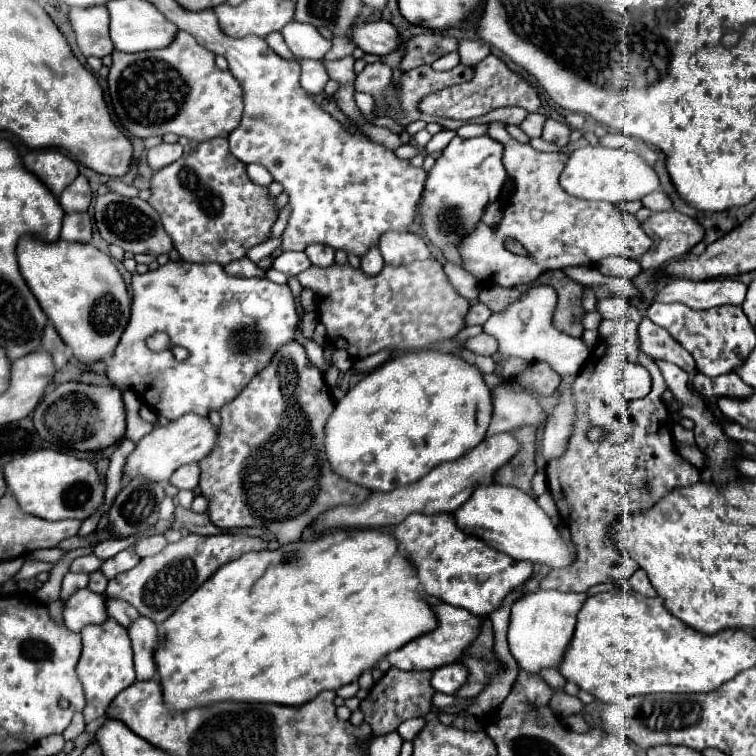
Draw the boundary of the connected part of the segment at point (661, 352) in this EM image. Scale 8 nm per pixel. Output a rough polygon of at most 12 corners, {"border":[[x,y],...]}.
{"border":[[642,318],[638,348],[687,373],[694,358],[664,328]]}

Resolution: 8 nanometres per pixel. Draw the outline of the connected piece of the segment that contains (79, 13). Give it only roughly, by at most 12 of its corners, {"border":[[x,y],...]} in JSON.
{"border":[[106,6],[72,8],[84,56],[112,54]]}

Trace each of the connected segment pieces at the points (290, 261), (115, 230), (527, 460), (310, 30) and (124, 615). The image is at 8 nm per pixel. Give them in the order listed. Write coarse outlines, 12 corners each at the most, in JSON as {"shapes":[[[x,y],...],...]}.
{"shapes":[[[284,252],[274,268],[296,276],[312,262],[304,252]],[[98,196],[100,236],[126,252],[172,250],[158,212],[142,198]],[[536,426],[510,432],[520,448],[494,482],[530,494]],[[292,20],[280,34],[296,58],[322,60],[332,42]],[[110,596],[106,612],[124,628],[138,618],[128,602]]]}

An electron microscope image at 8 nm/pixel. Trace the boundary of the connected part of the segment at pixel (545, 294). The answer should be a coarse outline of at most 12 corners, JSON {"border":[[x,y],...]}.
{"border":[[534,286],[484,332],[504,358],[544,360],[576,376],[582,338],[552,326],[554,290]]}

